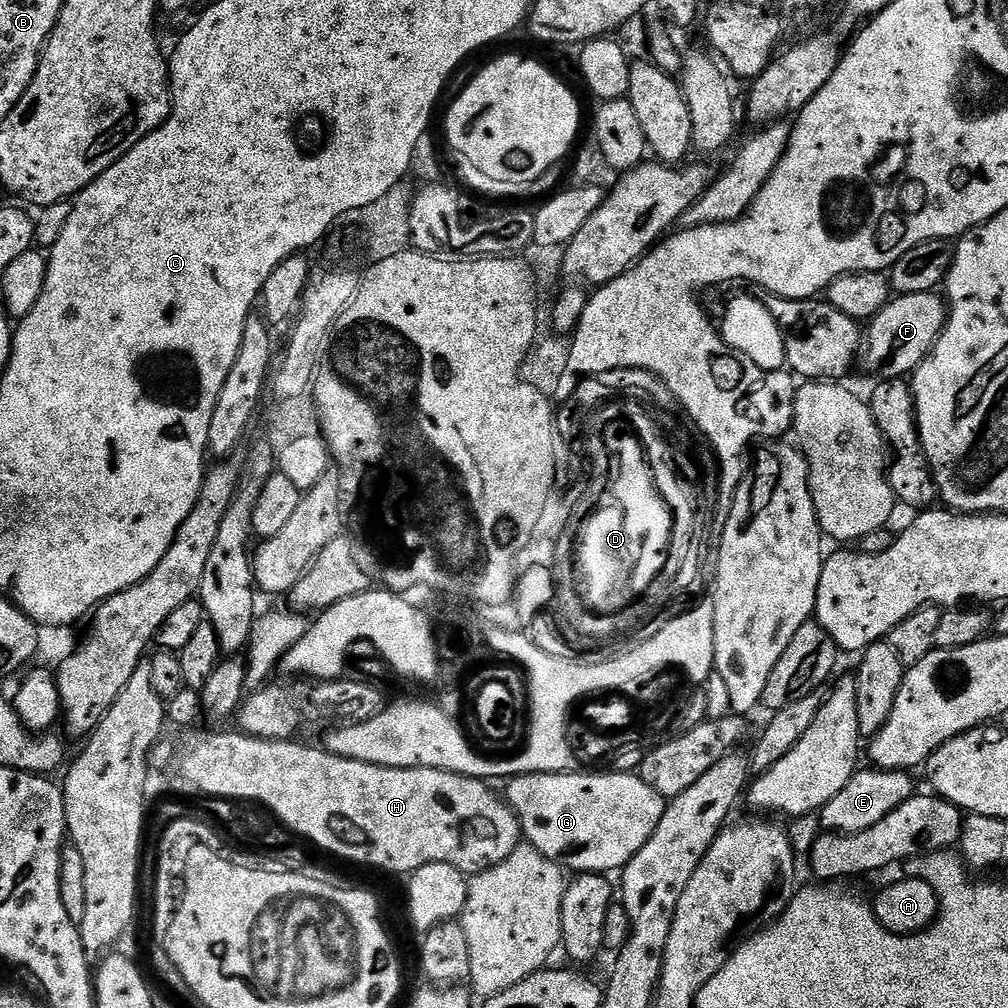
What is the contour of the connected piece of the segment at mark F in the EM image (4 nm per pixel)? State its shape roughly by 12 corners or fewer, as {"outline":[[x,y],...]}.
{"outline":[[936,292],[897,295],[862,340],[880,380],[907,377],[948,316]]}

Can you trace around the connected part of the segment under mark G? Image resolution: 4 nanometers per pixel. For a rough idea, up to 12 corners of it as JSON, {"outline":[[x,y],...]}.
{"outline":[[627,772],[513,776],[523,839],[572,874],[619,873],[664,797]]}

